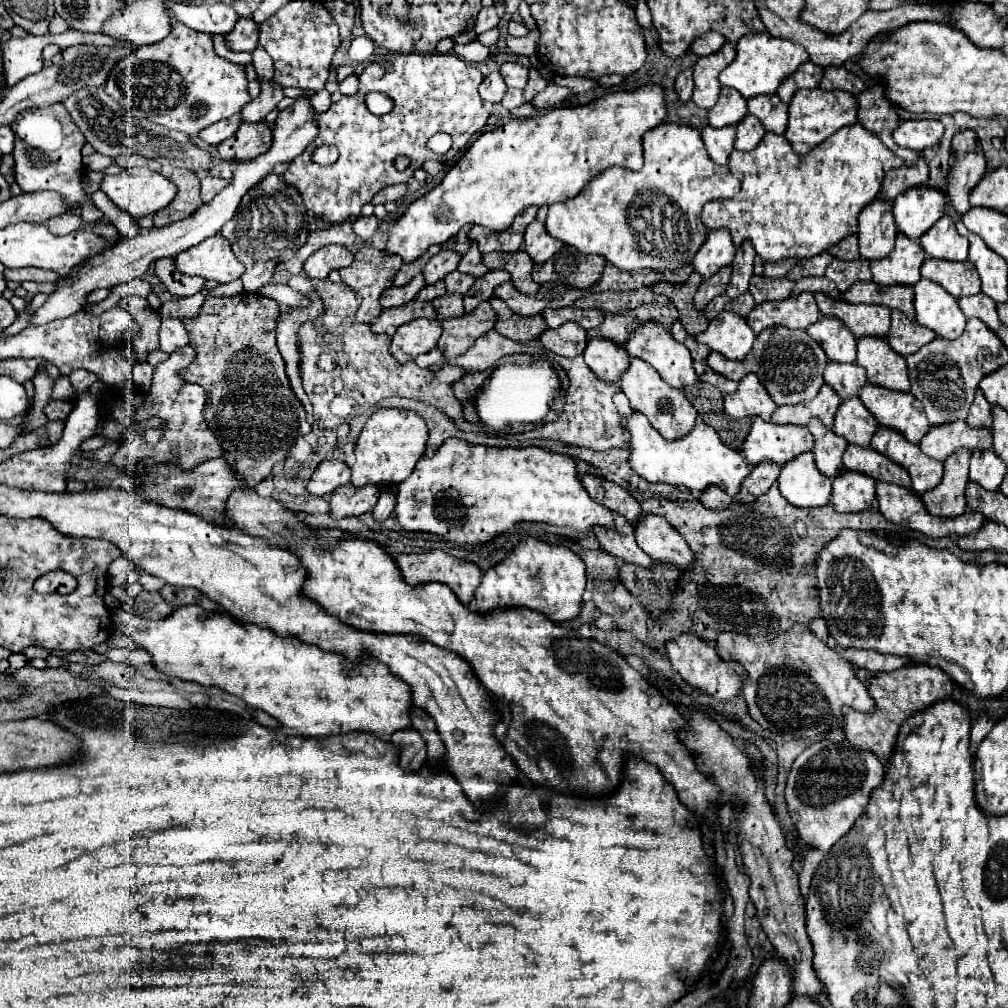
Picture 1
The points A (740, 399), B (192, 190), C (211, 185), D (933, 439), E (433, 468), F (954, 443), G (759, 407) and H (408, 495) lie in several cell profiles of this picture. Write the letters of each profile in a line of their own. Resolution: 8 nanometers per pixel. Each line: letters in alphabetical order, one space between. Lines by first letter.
A G
B
C
D F
E H

